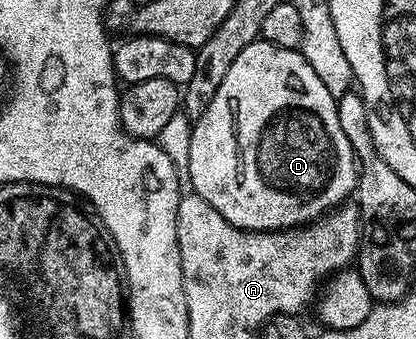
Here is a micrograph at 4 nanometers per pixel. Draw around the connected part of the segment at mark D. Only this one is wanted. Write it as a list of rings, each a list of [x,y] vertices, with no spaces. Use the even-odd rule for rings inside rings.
[[[261,37],[256,39],[254,43],[245,45],[245,49],[241,49],[241,53],[237,57],[237,61],[233,61],[233,65],[229,65],[229,73],[225,73],[225,81],[221,81],[221,89],[217,89],[217,97],[213,97],[213,101],[209,101],[209,109],[205,109],[205,113],[201,118],[194,120],[192,131],[192,141],[189,144],[189,177],[192,179],[192,189],[194,194],[201,196],[205,201],[209,201],[209,205],[213,205],[213,209],[217,209],[217,213],[221,213],[221,217],[225,217],[225,221],[229,221],[229,225],[233,225],[242,231],[285,231],[289,227],[297,227],[304,223],[312,223],[321,215],[326,215],[328,211],[348,202],[352,198],[357,182],[357,160],[353,149],[349,145],[349,137],[345,137],[345,133],[341,129],[341,121],[337,121],[337,105],[335,104],[336,96],[329,93],[329,89],[325,89],[325,84],[321,82],[321,77],[317,77],[317,73],[313,73],[313,65],[309,65],[309,61],[305,61],[302,50],[299,49],[281,49],[272,43],[266,43]]]

